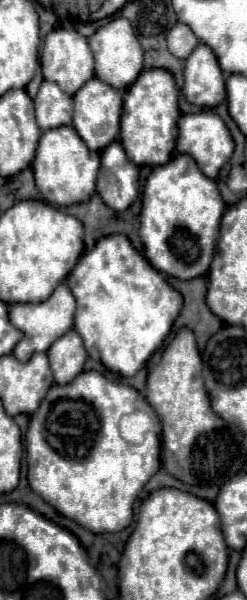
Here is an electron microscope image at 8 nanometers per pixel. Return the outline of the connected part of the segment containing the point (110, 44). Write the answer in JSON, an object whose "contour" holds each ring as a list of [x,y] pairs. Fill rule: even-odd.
{"contour":[[[118,16],[112,22],[108,22],[106,26],[102,26],[100,30],[96,30],[96,34],[88,38],[88,44],[94,54],[96,78],[100,78],[102,82],[108,82],[110,86],[116,86],[116,90],[120,90],[120,92],[126,90],[142,72],[144,52],[142,52],[138,40],[134,36],[134,30],[126,18]]]}

